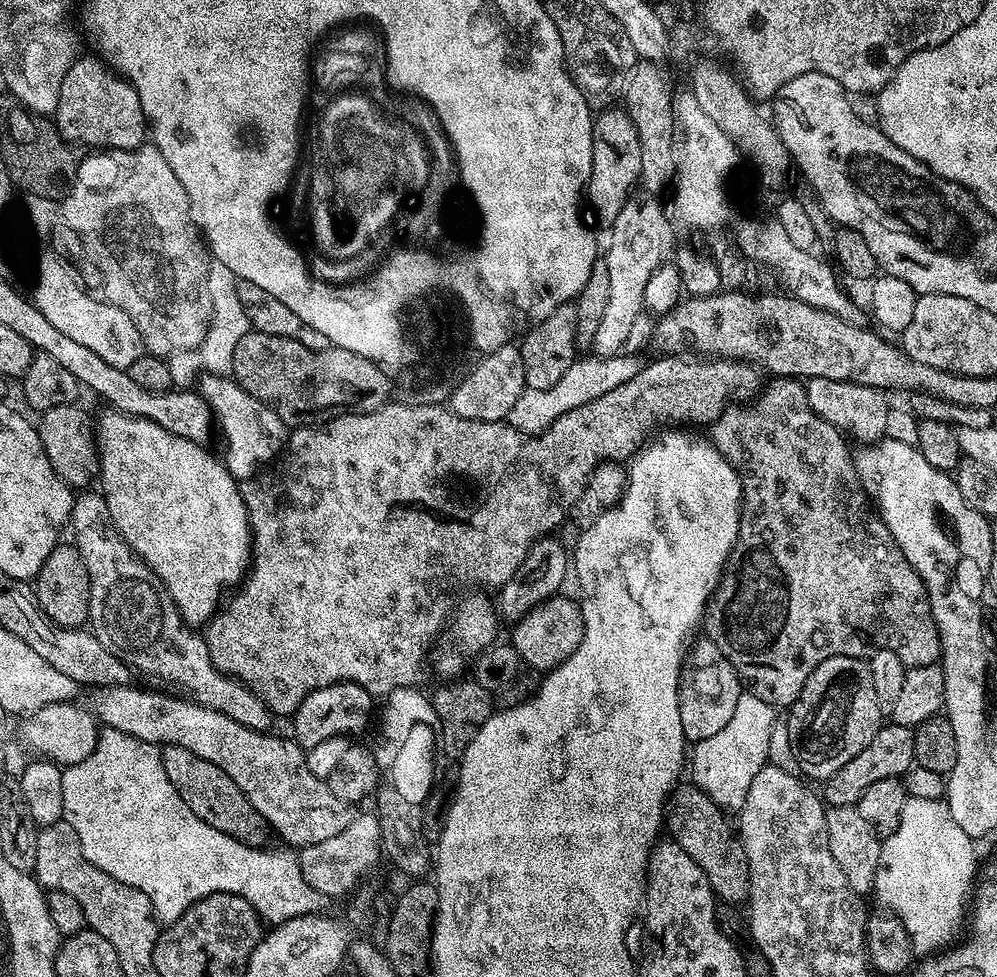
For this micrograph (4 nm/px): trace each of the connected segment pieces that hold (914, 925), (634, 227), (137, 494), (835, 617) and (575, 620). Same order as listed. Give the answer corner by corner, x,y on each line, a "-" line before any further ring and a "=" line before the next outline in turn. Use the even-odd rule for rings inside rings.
909,796
902,806
902,822
898,822
889,836
883,837
872,892
880,903
879,907
896,916
902,926
906,926
913,957
935,956
953,947
961,939
966,924
966,905
974,892
974,880
964,873
964,864
972,864
976,860
976,848
972,844
975,844
973,837
967,836
958,827
958,822
954,822
944,800
913,796
=
629,199
628,205
618,214
618,218
610,226
612,237
608,240
608,253
603,253
602,262
606,271
610,274
610,298
606,301
606,311
602,313
602,322
594,333
594,342
591,351
598,356
618,356
624,349
624,343
628,338
630,326
634,318
645,311
644,291
651,275
660,268
673,255
672,224
664,213
664,208
656,200
=
111,410
105,411
105,413
105,416
100,420
100,424
98,420
98,423
95,425
94,439
96,442
96,451
100,453
98,488
108,507
112,525
116,527
121,538
135,550
136,555
141,556
147,562
150,570
154,570
154,574
158,574
158,578
162,578
162,582
166,586
170,598
174,598
174,602
178,606
180,617
187,624
193,626
207,625
208,621
215,616
216,609
220,607
226,593
229,590
235,589
243,581
250,567
252,558
252,528
248,524
248,511
240,493
240,484
228,472
228,469
225,468
223,459
216,457
215,460
207,452
209,449
205,445
195,444
186,438
178,438
178,434
170,434
170,430
162,430
162,426
158,426
158,422
150,422
146,418
127,416
121,412
=
776,378
771,383
769,388
767,385
761,391
751,406
729,406
710,425
712,444
740,473
742,507
736,546
732,550
730,563
725,567
723,576
720,577
720,584
712,593
708,607
704,609
702,628
703,631
708,631
705,632
707,639
715,642
718,650
722,650
724,657
736,668
736,675
739,676
741,685
747,691
762,698
762,702
771,704
773,709
788,710
802,694
804,683
808,681
810,674
814,674
816,667
826,662
826,658
835,656
868,658
876,651
890,650
901,659
907,669
930,666
940,659
940,635
938,626
932,617
932,603
928,597
928,591
918,570
914,570
914,566
906,562
906,554
902,554
898,542
894,542
890,530
884,525
879,515
875,511
868,512
870,497
860,485
860,479
856,473
856,461
853,453
851,451
848,453
849,441
845,433
830,422
826,422
818,414
814,414
806,398
806,387
799,379
=
557,594
549,600
543,600
538,606
526,613
521,620
515,621
510,643
515,648
525,665
537,668
540,674
547,674
552,669
566,662
582,642
584,623
580,605
565,594

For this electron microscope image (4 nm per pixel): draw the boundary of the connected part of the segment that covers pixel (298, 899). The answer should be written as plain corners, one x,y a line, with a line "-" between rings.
105,727
99,733
93,753
82,762
64,768
64,819
74,826
82,854
91,864
110,874
110,878
134,886
134,890
142,890
142,894
150,898
157,921
165,925
173,924
194,902
219,892
246,898
268,926
311,912
320,914
327,909
324,907
330,904
329,897
311,888
306,878
302,878
295,851
284,846
264,849
264,846
246,844
222,830
214,830
214,826
198,818
198,814
182,802
178,790
170,786
160,754
161,749
155,744
142,742
117,728

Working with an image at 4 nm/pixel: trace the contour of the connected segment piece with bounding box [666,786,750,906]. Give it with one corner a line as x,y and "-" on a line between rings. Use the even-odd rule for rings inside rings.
695,786
677,787
666,805
666,832
676,841
706,874
712,891
721,901
729,900
736,906
748,898
750,866
746,858
744,842
728,825
725,813
708,797
708,793

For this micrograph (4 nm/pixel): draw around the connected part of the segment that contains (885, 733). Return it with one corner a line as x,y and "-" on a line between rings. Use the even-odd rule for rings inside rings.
885,723
878,730
878,734
874,734
874,738
870,738
870,743
864,749
858,750
858,754
854,754
854,758
850,758
850,762
846,762
846,766
842,766
842,770
838,770
823,781
822,799
828,808
855,806
862,798
862,794
866,794
868,787
874,786
874,782
882,782
882,778
899,780
912,767
914,767
913,729
901,724

